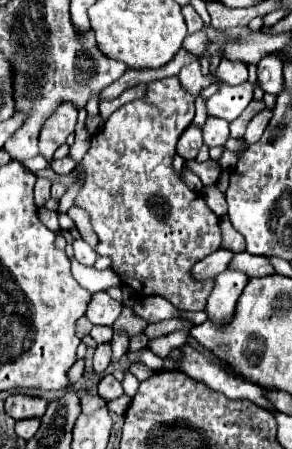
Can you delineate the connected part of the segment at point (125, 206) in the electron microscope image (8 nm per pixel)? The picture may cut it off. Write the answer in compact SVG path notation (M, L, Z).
M176 76L156 80L148 84L146 94L118 108L102 126L98 134L92 136L86 156L70 174L56 174L52 168L36 172L40 178L48 178L52 184L80 184L76 206L90 214L94 232L100 242L96 252L100 256L112 258L112 270L120 276L126 286L132 286L136 296L164 296L180 310L204 310L206 298L214 286L214 280L198 282L192 280L190 268L220 248L220 226L218 216L208 208L202 194L190 190L182 176L172 168L172 158L176 154L176 142L184 128L194 118L194 96L188 94Z

